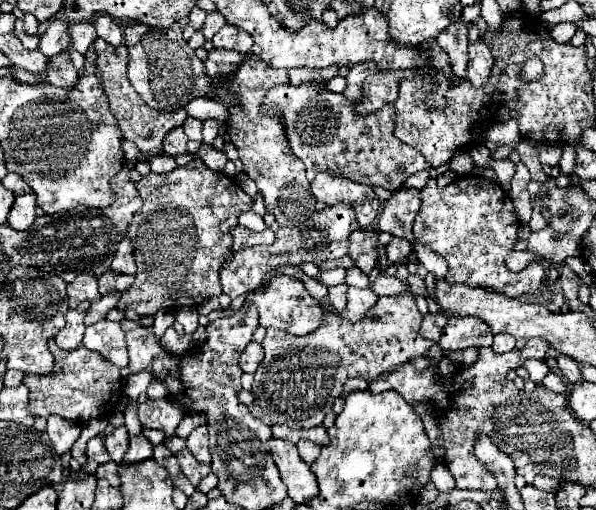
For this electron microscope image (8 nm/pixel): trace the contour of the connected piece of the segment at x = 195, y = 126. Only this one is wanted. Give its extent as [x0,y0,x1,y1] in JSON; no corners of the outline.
[182,118,202,142]

